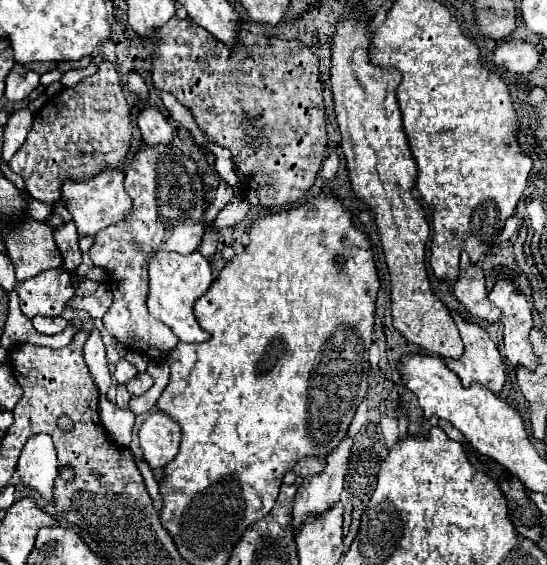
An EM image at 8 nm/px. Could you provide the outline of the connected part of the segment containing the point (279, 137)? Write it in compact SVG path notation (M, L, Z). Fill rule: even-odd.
M172 17L166 25L158 27L156 29L156 45L154 45L154 51L152 51L152 81L154 81L154 87L160 89L160 91L172 93L178 99L178 103L182 103L186 109L190 109L196 125L202 129L204 137L210 143L216 143L216 145L222 145L222 147L230 149L232 161L234 161L234 171L236 171L236 175L240 179L242 191L248 193L252 189L258 189L260 191L260 203L266 209L296 205L296 203L304 201L304 197L312 189L312 177L316 181L316 173L318 173L322 161L326 159L326 143L328 143L328 137L326 137L326 123L324 123L322 87L320 87L320 79L318 79L318 71L316 69L318 69L318 57L304 43L300 43L300 41L282 41L282 39L276 39L276 37L264 37L264 35L254 35L252 33L252 37L240 37L236 49L228 49L216 37L212 37L206 29L198 27L190 17L186 17L186 19ZM244 59L252 59L254 61L254 65L250 67L250 71L244 71L242 69L242 61ZM254 73L264 73L264 79L258 79L258 75L254 75Z

